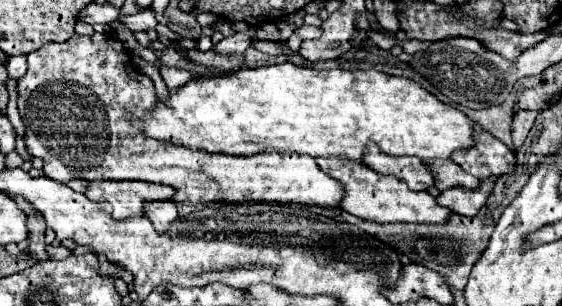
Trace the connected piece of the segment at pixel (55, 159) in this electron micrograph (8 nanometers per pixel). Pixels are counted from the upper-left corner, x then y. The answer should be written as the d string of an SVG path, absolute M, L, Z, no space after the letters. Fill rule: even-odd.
M72 36L68 42L50 42L40 50L28 54L28 72L18 80L18 110L26 126L24 142L26 150L34 158L44 160L44 174L58 182L70 182L74 178L82 180L144 180L168 184L176 190L174 202L180 204L200 204L200 202L296 202L308 206L338 206L342 200L342 186L334 178L326 176L314 158L296 152L266 150L254 156L230 156L230 154L210 154L206 150L190 150L184 146L174 146L170 142L146 138L128 120L126 112L144 116L150 106L154 106L154 84L152 80L138 72L124 50L122 42L104 38L100 42L90 36Z

